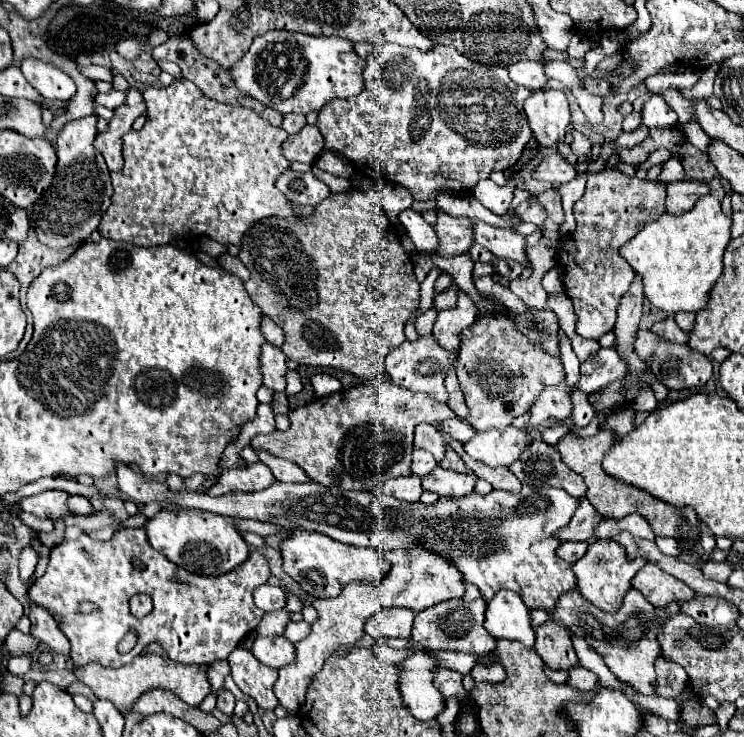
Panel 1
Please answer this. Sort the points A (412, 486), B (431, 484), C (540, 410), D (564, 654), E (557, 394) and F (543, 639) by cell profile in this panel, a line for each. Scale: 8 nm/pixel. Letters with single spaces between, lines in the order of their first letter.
A
B
C E
D F

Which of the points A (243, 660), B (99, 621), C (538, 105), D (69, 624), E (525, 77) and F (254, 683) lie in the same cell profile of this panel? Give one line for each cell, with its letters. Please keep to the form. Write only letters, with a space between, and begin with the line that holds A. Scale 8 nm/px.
A F
B D
C
E

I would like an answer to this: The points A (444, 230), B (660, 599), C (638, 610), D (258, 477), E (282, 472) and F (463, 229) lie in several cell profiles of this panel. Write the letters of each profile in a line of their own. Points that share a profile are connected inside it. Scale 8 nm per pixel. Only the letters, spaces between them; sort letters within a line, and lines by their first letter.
A F
B
C
D
E

